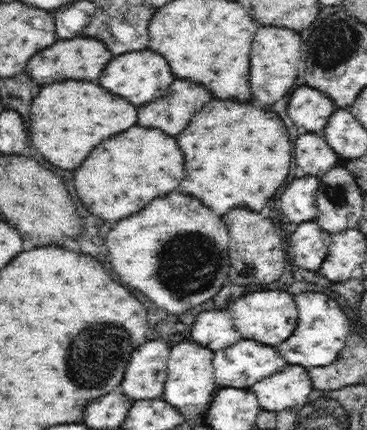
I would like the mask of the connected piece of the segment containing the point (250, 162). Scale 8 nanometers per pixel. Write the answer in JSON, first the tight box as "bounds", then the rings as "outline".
{"bounds":[177,99,293,215],"outline":[[[227,99],[209,101],[191,119],[187,129],[177,135],[177,141],[185,155],[185,169],[187,169],[187,177],[181,181],[181,185],[177,189],[181,193],[199,197],[217,215],[225,215],[233,207],[261,211],[263,205],[283,185],[283,181],[289,173],[289,163],[293,161],[287,127],[279,119],[279,115],[273,111],[261,111],[251,103],[241,103],[241,101],[231,101],[231,99],[229,101]]]}

